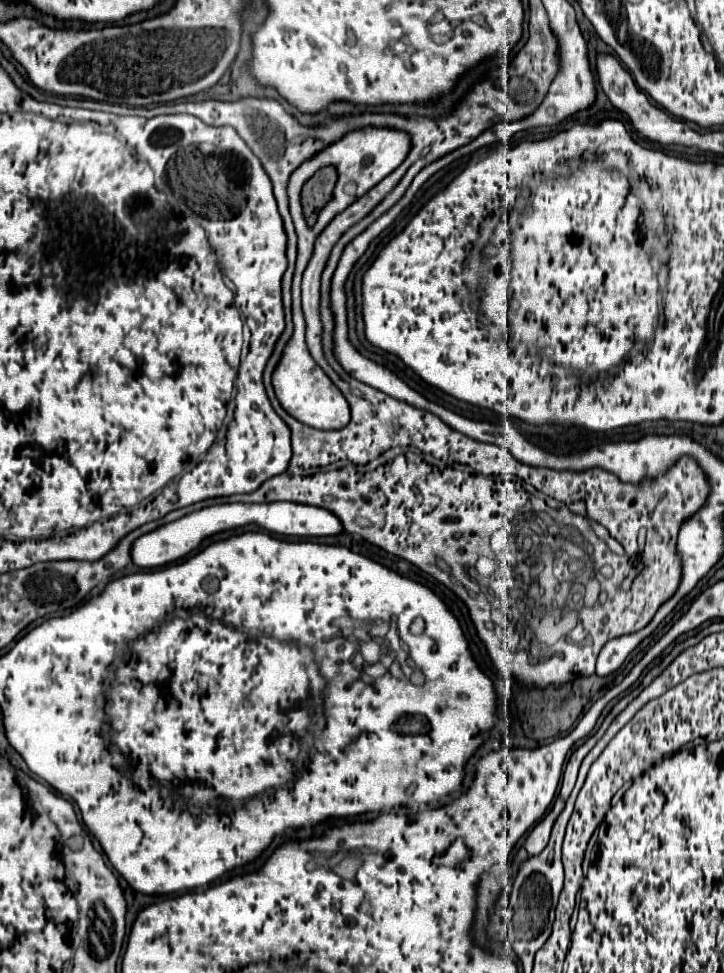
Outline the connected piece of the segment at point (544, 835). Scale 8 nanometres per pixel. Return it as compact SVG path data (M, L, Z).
M558 794L548 815L546 815L538 825L534 825L534 829L528 833L526 843L524 843L528 855L538 855L538 853L546 847L546 843L548 843L548 839L550 839L552 825L554 825L556 817L558 817L563 810L565 803L566 799Z

